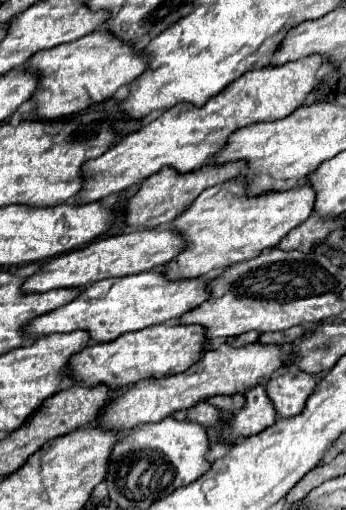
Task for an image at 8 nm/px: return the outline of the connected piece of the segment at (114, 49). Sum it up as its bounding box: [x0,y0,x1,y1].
[25,30,147,120]

